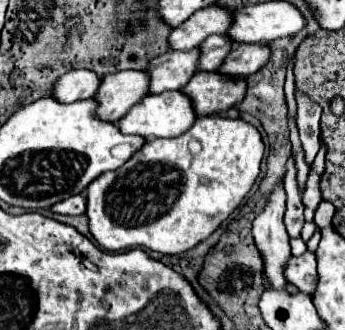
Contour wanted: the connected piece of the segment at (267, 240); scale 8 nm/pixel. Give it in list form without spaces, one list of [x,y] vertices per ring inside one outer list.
[[[277,183],[263,211],[253,221],[253,239],[257,249],[261,249],[265,273],[269,277],[271,289],[275,291],[283,291],[289,285],[283,275],[283,267],[291,257],[289,235],[283,225],[283,213],[285,213],[285,189],[283,183]]]

